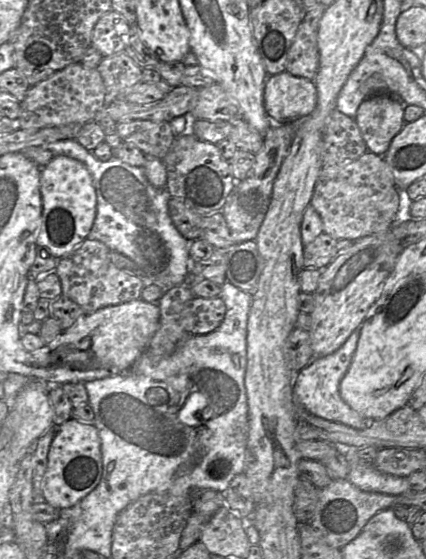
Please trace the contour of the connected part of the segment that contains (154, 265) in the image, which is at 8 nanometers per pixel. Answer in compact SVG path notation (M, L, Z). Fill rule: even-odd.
M75 139L30 147L20 152L41 170L60 155L82 162L91 174L97 195L96 218L87 238L100 241L111 251L130 258L141 269L142 279L147 283L155 283L168 290L188 280L191 274L190 241L179 233L170 218L168 202L171 196L168 190L152 186L143 168L130 166L117 157L102 162Z

